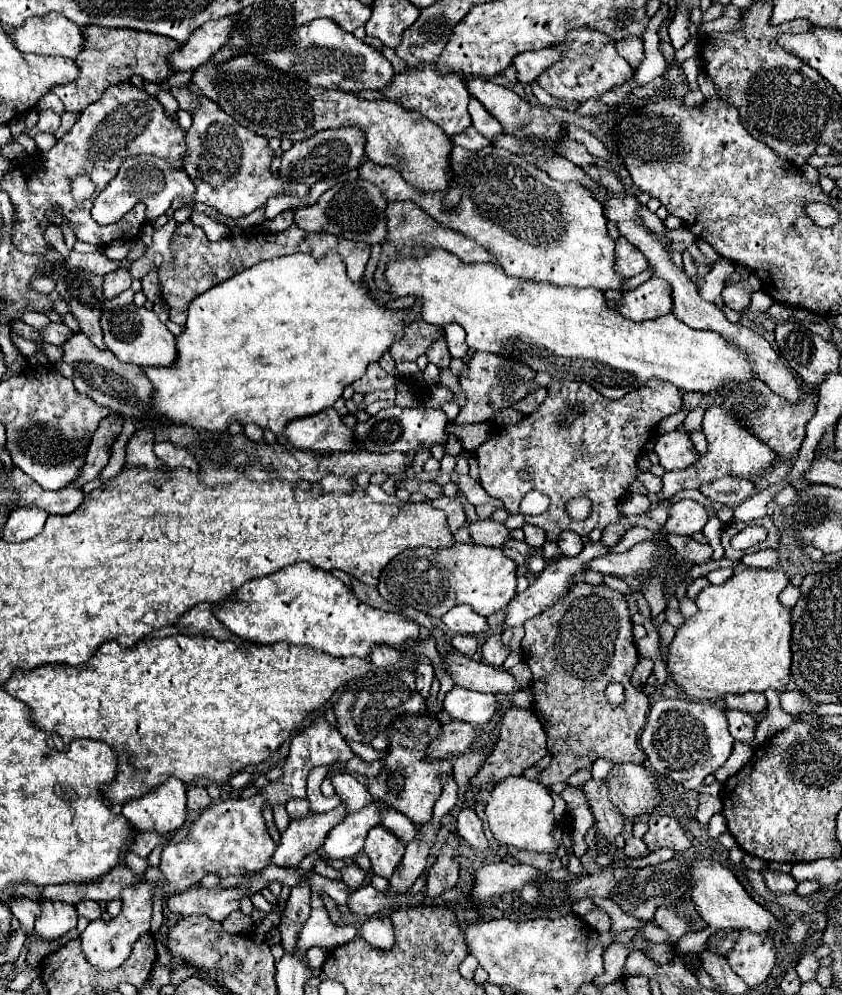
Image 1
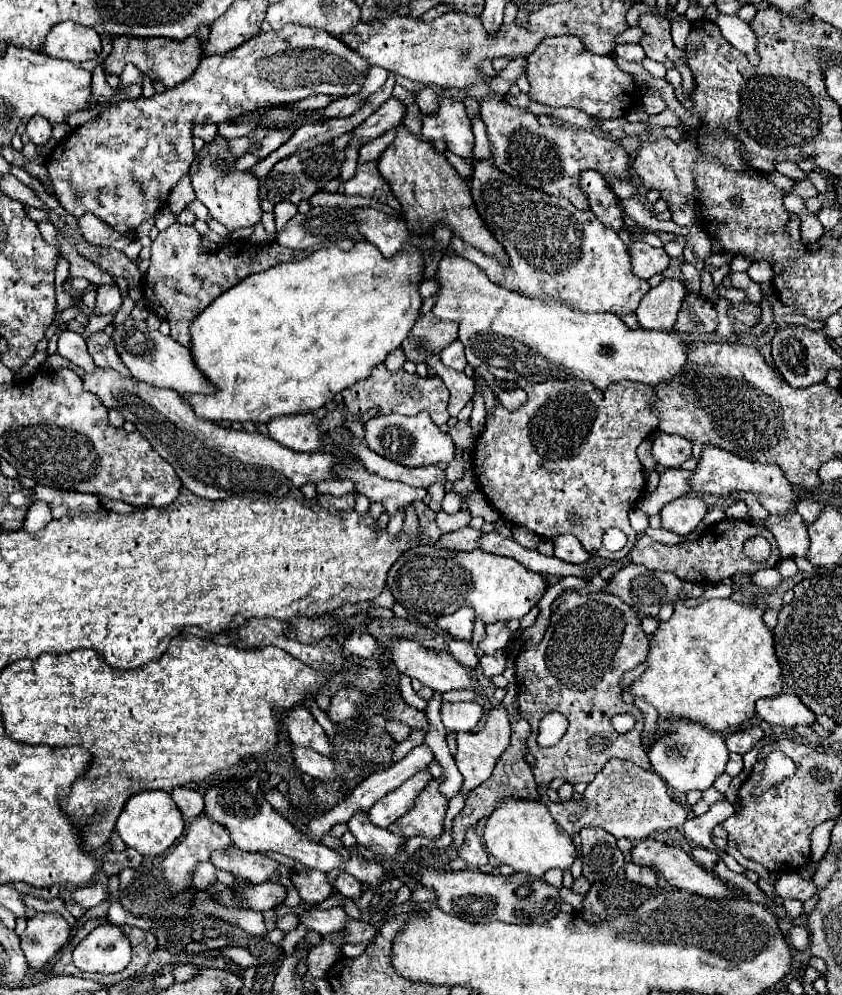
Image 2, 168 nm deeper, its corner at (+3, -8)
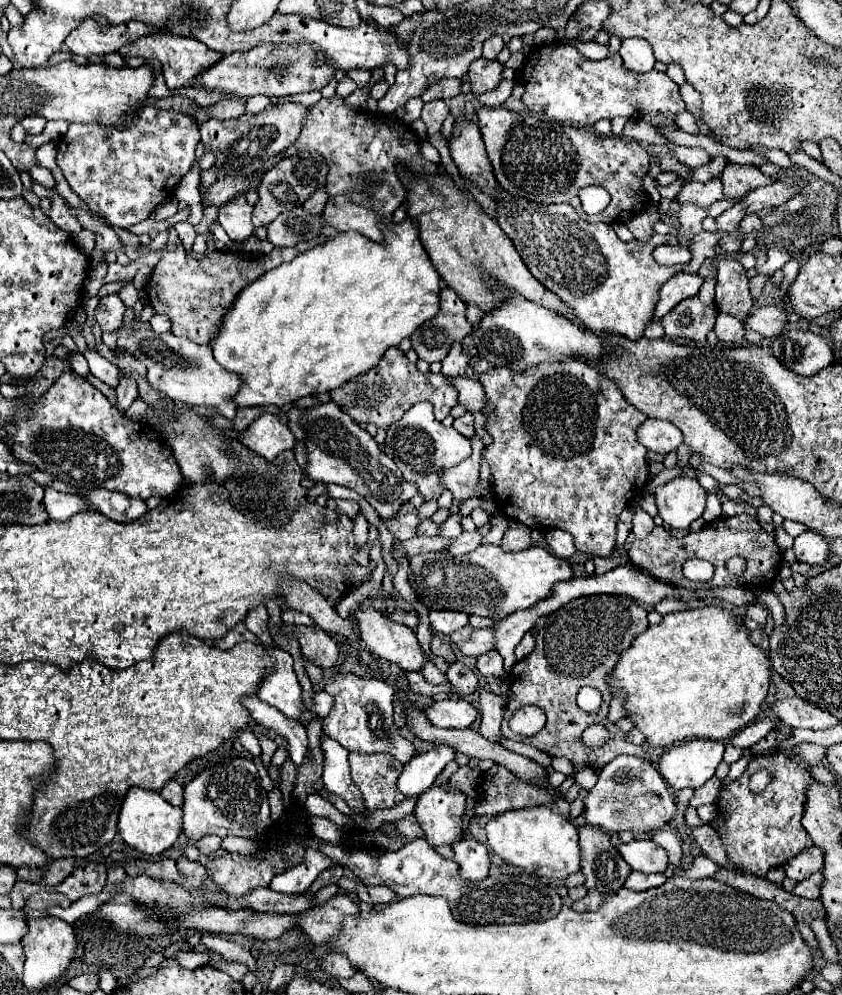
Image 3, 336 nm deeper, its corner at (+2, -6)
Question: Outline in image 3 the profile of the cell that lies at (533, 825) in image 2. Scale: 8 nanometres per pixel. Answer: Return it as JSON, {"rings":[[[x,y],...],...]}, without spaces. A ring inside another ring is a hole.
{"rings":[[[523,807],[517,811],[505,811],[487,823],[489,847],[507,863],[525,869],[537,877],[565,879],[581,869],[579,865],[579,835],[577,829],[559,813],[549,807]]]}

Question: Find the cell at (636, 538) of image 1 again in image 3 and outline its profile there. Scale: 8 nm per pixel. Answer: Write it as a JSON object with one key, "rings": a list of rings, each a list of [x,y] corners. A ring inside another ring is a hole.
{"rings":[[[549,529],[545,533],[545,541],[551,547],[551,551],[555,555],[559,555],[561,559],[569,559],[575,555],[575,545],[573,545],[573,537],[561,529]]]}

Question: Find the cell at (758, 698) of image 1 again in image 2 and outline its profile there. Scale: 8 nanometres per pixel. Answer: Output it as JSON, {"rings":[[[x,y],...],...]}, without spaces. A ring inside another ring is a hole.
{"rings":[[[796,695],[760,699],[756,703],[756,715],[774,727],[812,727],[816,723],[816,715],[800,699],[796,699]]]}

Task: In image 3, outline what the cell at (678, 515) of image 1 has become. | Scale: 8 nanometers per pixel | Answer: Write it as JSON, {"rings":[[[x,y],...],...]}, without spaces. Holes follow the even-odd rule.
{"rings":[[[679,475],[677,479],[655,487],[653,495],[657,499],[659,517],[673,529],[689,529],[705,511],[705,489],[697,479]]]}

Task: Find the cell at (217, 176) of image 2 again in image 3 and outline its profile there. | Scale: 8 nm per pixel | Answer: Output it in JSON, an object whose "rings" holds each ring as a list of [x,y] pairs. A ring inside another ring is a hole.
{"rings":[[[245,195],[235,197],[219,207],[217,221],[225,229],[225,233],[231,237],[231,241],[245,241],[253,235],[251,211],[253,211],[253,205],[247,203]]]}

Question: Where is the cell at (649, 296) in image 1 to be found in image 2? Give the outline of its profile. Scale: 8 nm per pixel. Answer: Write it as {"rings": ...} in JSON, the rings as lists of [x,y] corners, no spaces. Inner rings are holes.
{"rings":[[[664,279],[658,287],[652,287],[636,309],[640,327],[670,331],[670,327],[676,323],[676,315],[686,293],[688,289],[680,279]]]}

